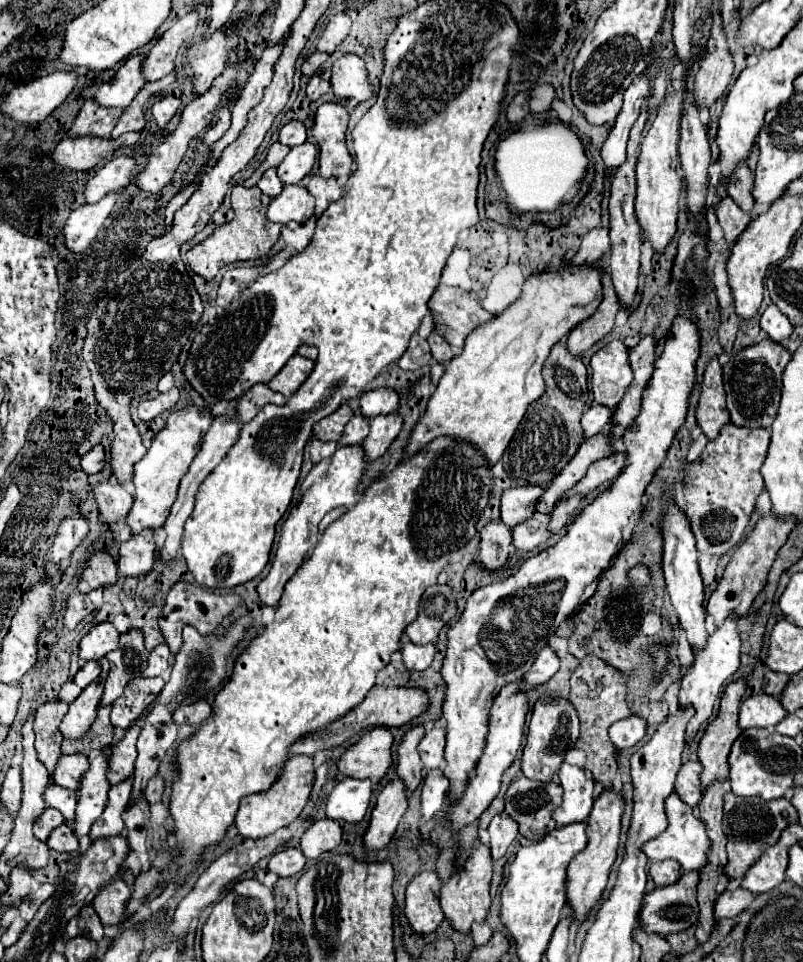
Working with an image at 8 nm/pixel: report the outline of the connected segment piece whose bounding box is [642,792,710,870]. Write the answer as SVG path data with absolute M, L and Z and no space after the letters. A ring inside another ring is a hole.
M674 792L666 798L664 806L666 806L666 816L668 816L668 828L660 836L646 842L646 846L642 846L642 852L648 856L650 862L672 858L680 862L684 870L702 870L706 866L706 850L710 846L702 820L698 820L694 816L694 810L686 806L684 802L680 802L680 798Z

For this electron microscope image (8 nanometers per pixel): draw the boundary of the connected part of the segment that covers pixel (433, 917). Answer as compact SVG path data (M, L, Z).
M420 872L406 888L406 918L416 934L434 932L442 922L444 914L438 904L440 878L436 872Z

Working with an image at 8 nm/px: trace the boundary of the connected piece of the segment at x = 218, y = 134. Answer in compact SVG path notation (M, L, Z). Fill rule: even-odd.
M226 104L226 106L222 106L222 108L218 110L218 120L206 130L206 134L204 134L204 144L210 146L210 144L218 142L228 128L230 128L230 106Z

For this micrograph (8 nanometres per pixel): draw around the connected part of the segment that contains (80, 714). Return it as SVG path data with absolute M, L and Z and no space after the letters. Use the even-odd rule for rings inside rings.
M102 658L98 664L102 666L100 678L80 692L80 696L70 704L66 716L62 718L60 730L70 740L82 738L90 730L90 726L96 718L96 710L98 710L98 704L100 704L100 698L102 698L102 692L104 692L104 680L106 680L108 668L110 668L106 658Z

